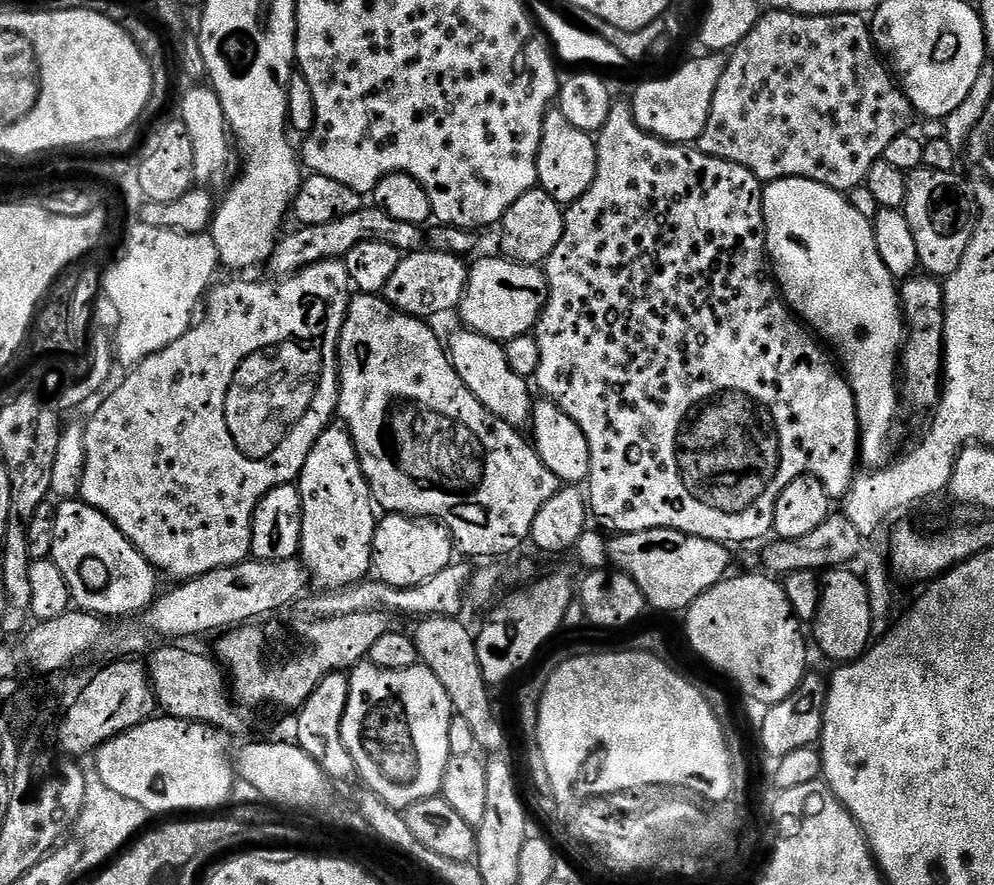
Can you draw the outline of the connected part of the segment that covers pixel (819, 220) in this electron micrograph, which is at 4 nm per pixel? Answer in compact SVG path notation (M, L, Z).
M791 176L789 180L771 181L764 189L764 233L768 239L768 259L774 279L783 295L784 303L792 309L793 313L821 341L832 343L831 351L842 369L848 385L852 387L854 402L856 403L856 413L860 423L860 460L869 469L876 470L887 465L893 459L892 456L892 431L896 428L896 419L900 416L900 400L902 401L902 388L898 383L898 369L900 367L900 357L906 339L906 325L904 323L904 313L900 307L900 294L897 281L888 273L882 258L878 258L878 246L874 242L874 230L872 221L862 218L858 210L848 201L847 195L835 192L833 188L822 186L813 180L802 180L798 176Z

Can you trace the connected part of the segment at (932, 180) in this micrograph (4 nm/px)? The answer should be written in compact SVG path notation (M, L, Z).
M923 166L907 173L908 197L902 211L910 222L910 230L914 230L920 268L933 278L954 274L962 254L966 254L966 246L970 246L970 238L974 238L978 219L976 194L973 185L960 175L959 171L943 172Z

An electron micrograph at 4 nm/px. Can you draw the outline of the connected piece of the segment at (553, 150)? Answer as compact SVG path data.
M559 110L549 111L544 118L542 142L538 150L538 184L561 206L574 203L594 182L598 170L598 154L593 133L578 130Z

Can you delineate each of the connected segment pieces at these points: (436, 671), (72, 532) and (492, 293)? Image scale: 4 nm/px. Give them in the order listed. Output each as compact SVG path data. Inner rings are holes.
M426 616L419 621L414 631L414 639L418 646L420 663L442 682L442 690L452 703L452 711L474 730L476 747L481 753L500 754L504 748L504 728L492 709L490 686L482 674L482 666L478 666L478 650L473 629L463 624L463 619L450 616Z
M79 498L61 499L56 504L56 517L54 518L54 542L52 543L52 561L62 570L62 578L66 578L66 586L70 586L70 594L77 609L91 612L94 616L109 618L108 616L132 616L143 613L149 605L157 599L159 573L152 564L131 544L94 506L85 504Z
M488 256L469 267L468 285L460 299L458 315L464 319L465 329L507 342L510 338L527 336L535 329L548 300L548 278L539 267L496 256Z

